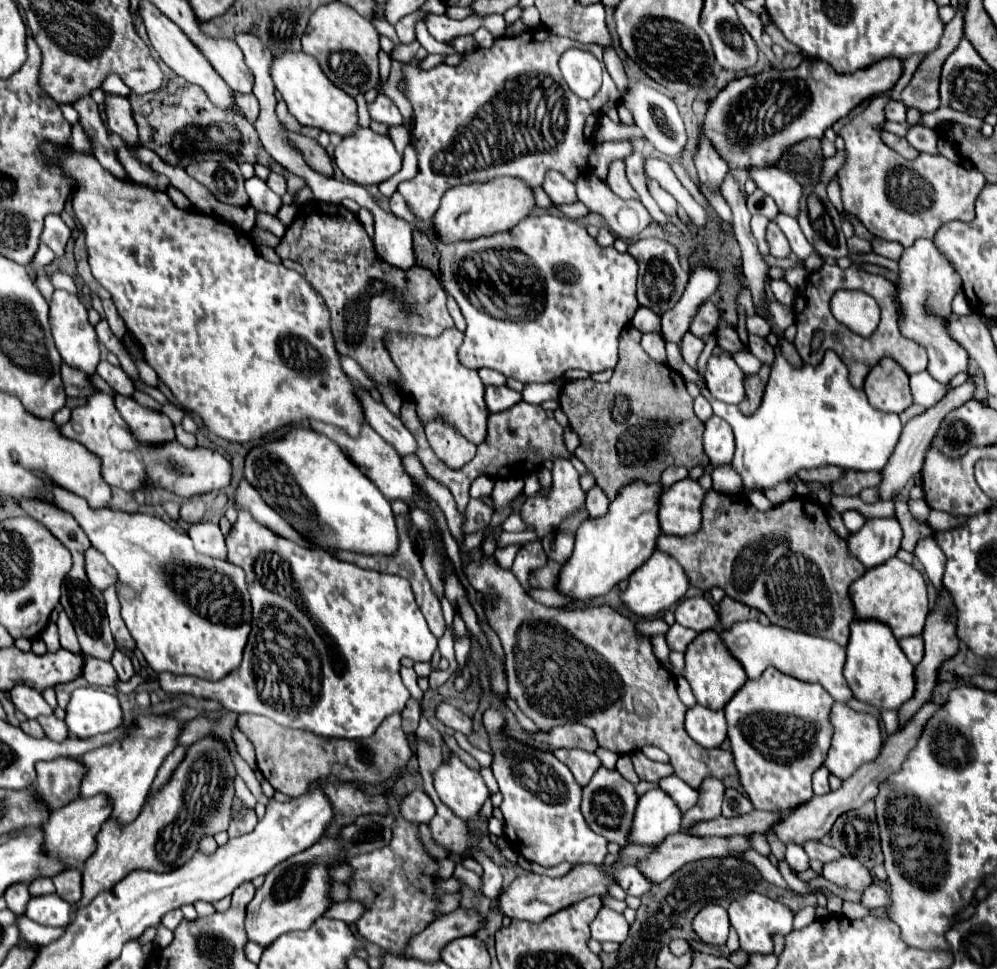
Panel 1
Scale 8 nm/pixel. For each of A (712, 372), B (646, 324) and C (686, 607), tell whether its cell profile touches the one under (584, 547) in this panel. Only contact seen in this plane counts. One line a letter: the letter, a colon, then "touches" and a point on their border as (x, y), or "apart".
A: apart
B: apart
C: apart

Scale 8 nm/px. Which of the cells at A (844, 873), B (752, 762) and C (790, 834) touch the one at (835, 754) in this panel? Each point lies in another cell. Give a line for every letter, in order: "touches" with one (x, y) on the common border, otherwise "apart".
A: apart
B: touches (832, 734)
C: touches (862, 764)

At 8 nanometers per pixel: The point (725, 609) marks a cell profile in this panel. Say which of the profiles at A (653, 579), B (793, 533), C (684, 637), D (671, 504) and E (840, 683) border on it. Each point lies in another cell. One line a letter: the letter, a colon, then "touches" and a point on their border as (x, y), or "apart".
A: apart
B: touches (742, 602)
C: apart
D: apart
E: touches (738, 621)

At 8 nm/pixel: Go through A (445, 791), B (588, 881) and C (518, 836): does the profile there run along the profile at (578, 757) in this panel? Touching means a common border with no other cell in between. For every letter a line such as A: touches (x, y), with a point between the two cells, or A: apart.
A: apart
B: apart
C: touches (568, 768)

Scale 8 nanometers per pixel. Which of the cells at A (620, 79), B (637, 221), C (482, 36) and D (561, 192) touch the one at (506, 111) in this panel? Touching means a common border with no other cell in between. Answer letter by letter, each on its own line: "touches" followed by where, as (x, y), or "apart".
A: touches (614, 81)
B: touches (581, 175)
C: touches (488, 47)
D: touches (560, 173)

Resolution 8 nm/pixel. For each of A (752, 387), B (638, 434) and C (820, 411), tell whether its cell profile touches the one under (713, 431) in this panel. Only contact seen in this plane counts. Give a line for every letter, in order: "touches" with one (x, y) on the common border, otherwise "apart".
A: apart
B: touches (703, 444)
C: touches (732, 433)

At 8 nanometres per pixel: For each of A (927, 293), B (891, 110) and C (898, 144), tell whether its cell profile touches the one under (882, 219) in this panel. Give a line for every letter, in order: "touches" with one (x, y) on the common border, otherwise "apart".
A: touches (917, 239)
B: touches (883, 108)
C: touches (894, 149)

